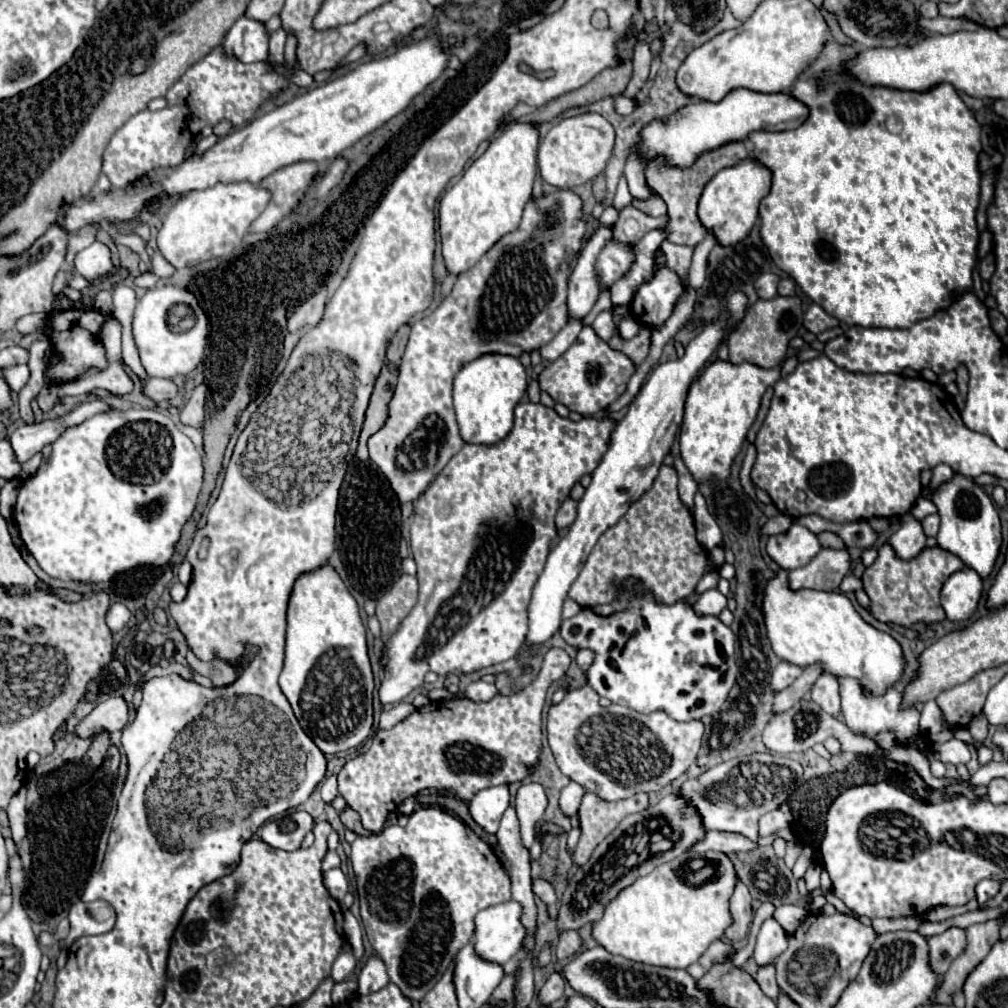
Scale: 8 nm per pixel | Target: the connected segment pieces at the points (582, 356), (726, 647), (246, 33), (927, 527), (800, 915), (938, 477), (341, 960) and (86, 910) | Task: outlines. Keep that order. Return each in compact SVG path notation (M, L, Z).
M586 325L574 345L542 369L538 383L540 389L546 391L556 403L566 405L570 411L576 411L580 415L594 417L626 391L628 381L636 373L636 369L638 365L626 353L612 349L604 339L594 333L590 325Z
M628 581L620 599L612 605L584 607L578 615L564 619L560 625L562 639L572 647L588 647L596 653L588 669L588 683L600 697L626 705L638 713L664 711L676 721L694 721L722 709L728 691L736 684L736 635L718 617L698 617L690 605L658 605L650 595L636 597L636 581Z
M240 17L228 31L222 49L228 57L236 57L242 63L256 63L268 57L268 35L264 25L248 17Z
M932 513L932 515L924 517L924 519L922 519L922 527L924 527L924 533L926 533L928 537L936 535L938 529L940 529L940 515L938 515L938 513Z
M780 905L780 907L776 907L776 911L774 911L774 919L776 919L788 933L796 931L798 925L804 921L804 917L806 917L806 911L804 911L802 907L798 907L798 905Z
M940 463L940 465L936 465L934 469L932 469L932 473L934 473L934 477L932 477L932 481L930 481L930 485L932 487L936 487L936 483L940 485L940 483L944 483L944 481L948 481L950 477L952 477L952 467L950 465L944 465L944 463Z
M342 945L334 965L332 965L332 979L334 981L342 981L346 975L350 975L356 969L356 957L352 951L352 945Z
M78 901L70 907L70 935L66 943L72 945L72 941L80 937L108 933L112 931L114 923L116 913L112 905L108 905L106 901L92 901L92 903Z

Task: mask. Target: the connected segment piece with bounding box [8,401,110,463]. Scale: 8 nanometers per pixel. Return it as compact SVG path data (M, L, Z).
M92 401L92 403L82 403L76 411L66 413L64 417L58 419L46 419L44 423L36 423L36 425L22 425L16 427L10 435L8 441L12 445L12 451L16 453L16 461L26 463L32 455L36 455L38 451L42 451L42 447L46 443L52 443L54 439L58 439L58 435L70 427L70 425L78 425L84 419L100 413L100 411L108 411L110 407L102 401Z

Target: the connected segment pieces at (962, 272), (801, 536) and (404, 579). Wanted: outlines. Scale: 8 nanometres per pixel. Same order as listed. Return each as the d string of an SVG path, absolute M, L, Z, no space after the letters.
M828 39L816 61L794 81L788 89L796 101L808 105L808 119L792 131L756 131L748 139L754 145L754 159L772 173L770 193L760 201L760 237L768 245L772 261L786 271L800 289L818 303L826 313L836 317L846 325L858 327L912 327L916 321L928 319L934 311L946 307L954 293L972 289L972 267L976 263L978 229L976 229L976 209L980 197L980 173L978 173L978 153L982 151L982 125L974 119L972 111L964 105L960 95L950 83L938 83L926 91L900 91L892 87L870 87L864 85L856 75L846 69L846 63L858 57L854 45L840 45L836 39Z
M794 521L786 533L772 535L766 545L768 555L786 571L804 567L818 555L820 549L822 545L816 535L798 521Z
M402 575L402 577L392 585L392 589L390 589L388 593L384 593L384 595L376 601L376 617L378 617L380 625L382 625L382 635L380 635L380 639L384 641L384 645L386 645L388 637L392 637L392 633L396 633L396 629L400 627L400 621L404 621L404 617L412 611L412 607L416 605L416 601L418 601L418 579L412 577L412 575Z

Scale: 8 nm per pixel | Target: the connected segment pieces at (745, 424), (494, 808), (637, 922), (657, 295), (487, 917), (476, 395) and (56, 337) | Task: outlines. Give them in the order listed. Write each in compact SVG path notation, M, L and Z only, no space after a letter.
M716 359L712 361L708 367L702 369L702 373L698 375L696 381L692 381L690 389L688 389L688 399L686 399L686 411L684 411L684 423L680 429L680 453L682 459L688 467L688 471L692 473L692 477L696 481L708 481L708 479L724 479L730 475L730 465L734 461L734 457L738 455L746 433L750 429L750 425L756 419L758 407L760 407L760 399L766 391L768 385L774 385L780 379L780 369L764 369L758 367L754 363L730 363L730 361L722 361Z
M506 785L488 787L476 793L474 799L470 801L470 815L486 833L494 835L498 829L500 817L508 805L510 805L510 795Z
M684 853L624 887L604 907L600 921L592 923L592 937L612 955L646 965L686 969L732 923L728 899L734 883L736 871L724 853Z
M658 251L654 253L654 263L656 263L654 277L638 289L630 303L634 319L640 325L648 327L664 323L670 317L672 307L682 293L678 277L670 269L666 269L664 259Z
M506 901L480 911L474 921L472 937L476 955L498 965L504 965L510 957L514 957L524 939L520 913L522 909L516 901Z
M486 353L466 363L454 377L454 409L460 435L466 443L494 445L512 429L514 407L526 393L526 371L518 357Z
M68 309L68 311L58 311L52 313L48 319L50 325L50 345L52 351L56 355L60 355L60 363L56 367L50 369L54 383L66 383L76 379L84 369L88 367L106 367L106 355L104 355L104 347L100 341L94 341L92 337L96 337L104 325L104 321L108 319L108 315L102 315L98 311L80 311L80 309Z

